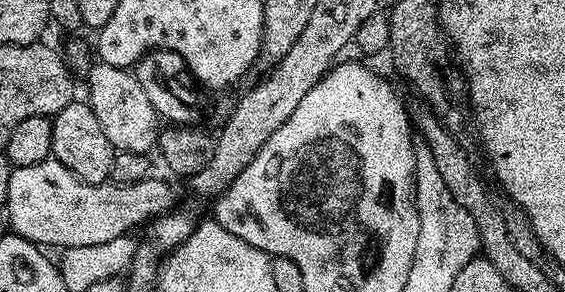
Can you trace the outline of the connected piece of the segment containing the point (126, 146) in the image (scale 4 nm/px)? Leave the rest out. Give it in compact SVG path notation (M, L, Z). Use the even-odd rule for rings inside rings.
M97 62L88 75L88 104L116 151L148 155L157 146L162 120L135 74L127 68Z

